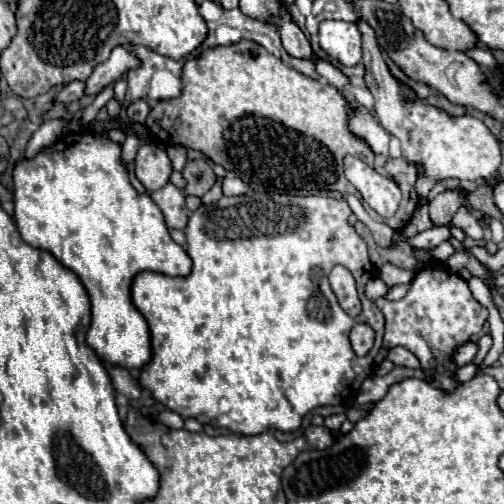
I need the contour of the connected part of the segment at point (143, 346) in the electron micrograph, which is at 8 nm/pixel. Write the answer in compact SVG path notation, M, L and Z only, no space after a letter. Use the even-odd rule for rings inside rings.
M72 134L72 140L70 142L64 142L64 140L58 140L46 148L42 148L34 158L20 158L16 164L14 164L14 170L12 170L12 180L14 180L14 222L22 234L22 238L30 244L30 246L36 246L40 250L48 250L54 258L60 260L60 264L64 264L68 270L72 270L84 284L88 296L90 296L90 304L92 304L92 322L90 322L90 328L88 328L88 334L86 334L86 342L88 346L106 362L112 362L116 366L126 366L126 368L142 368L148 360L150 360L150 332L148 332L148 326L146 326L146 320L144 316L136 310L136 306L132 304L132 298L130 298L130 284L132 284L132 278L142 272L142 270L152 270L152 272L162 272L166 276L186 276L192 268L192 260L188 258L188 254L184 252L182 246L178 246L170 234L168 234L168 228L164 224L164 216L160 212L160 208L152 202L152 198L148 194L138 194L130 180L128 180L128 172L126 172L126 164L122 160L122 146L112 142L110 138L106 136L100 136L100 134Z

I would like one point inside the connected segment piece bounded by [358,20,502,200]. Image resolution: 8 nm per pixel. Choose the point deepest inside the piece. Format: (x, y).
(441, 146)

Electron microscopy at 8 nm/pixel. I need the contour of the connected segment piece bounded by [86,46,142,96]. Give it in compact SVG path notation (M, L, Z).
M116 46L110 54L110 58L102 64L98 64L92 72L92 76L86 80L86 94L94 96L98 94L102 88L114 84L116 80L124 78L130 70L138 68L138 64L142 64L138 60L138 56L130 50L130 46Z

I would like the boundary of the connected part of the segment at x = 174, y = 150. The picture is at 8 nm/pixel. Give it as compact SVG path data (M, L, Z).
M168 146L168 154L170 154L170 160L172 160L174 170L182 172L182 168L184 168L186 162L188 162L188 158L186 158L186 148L184 148L184 146Z

